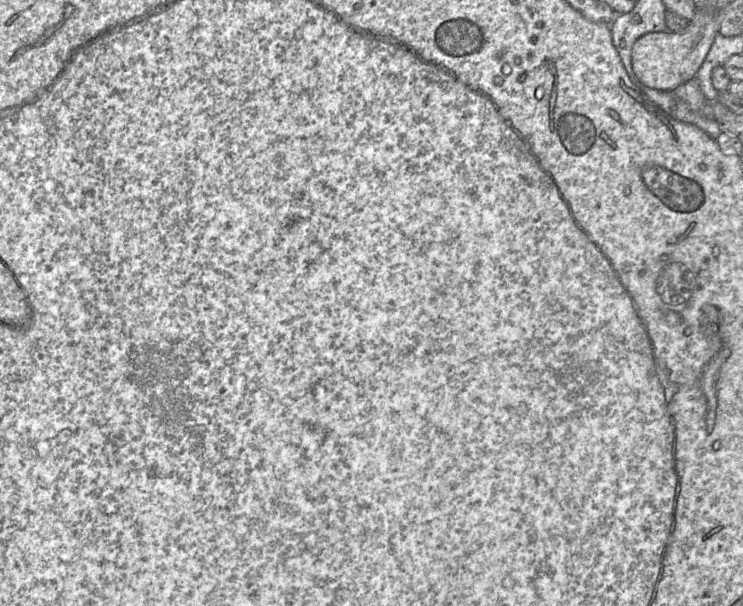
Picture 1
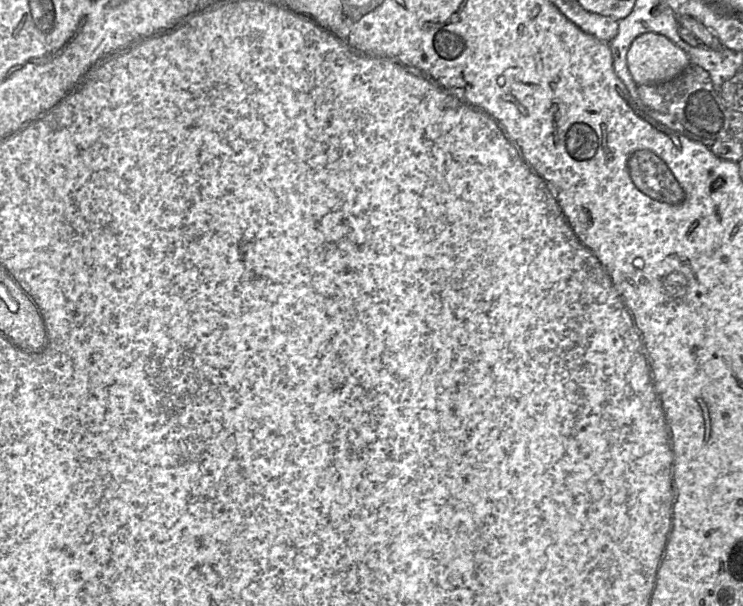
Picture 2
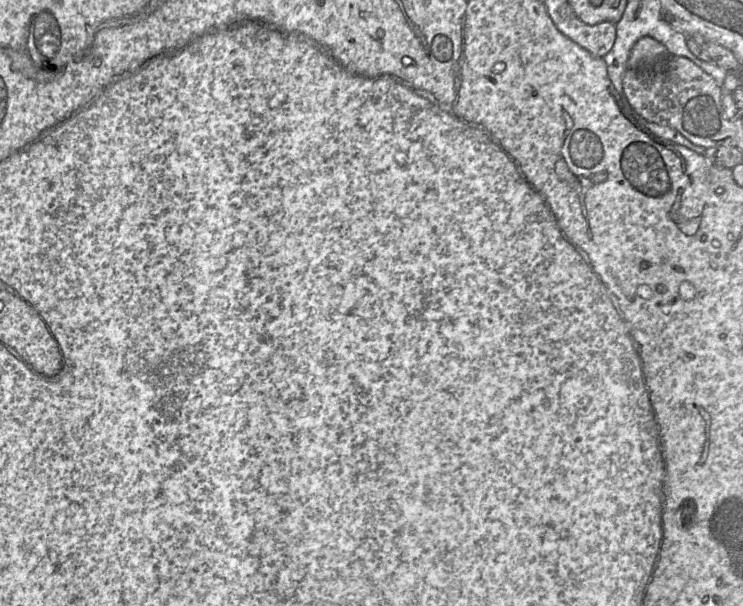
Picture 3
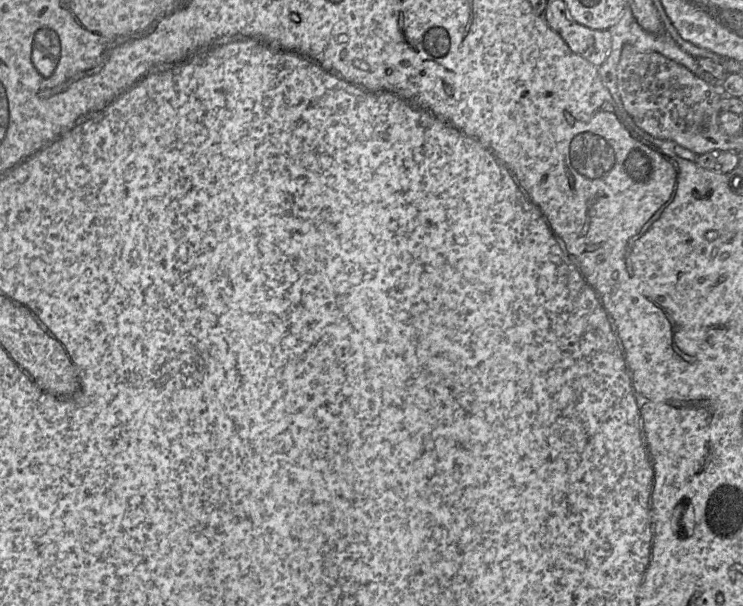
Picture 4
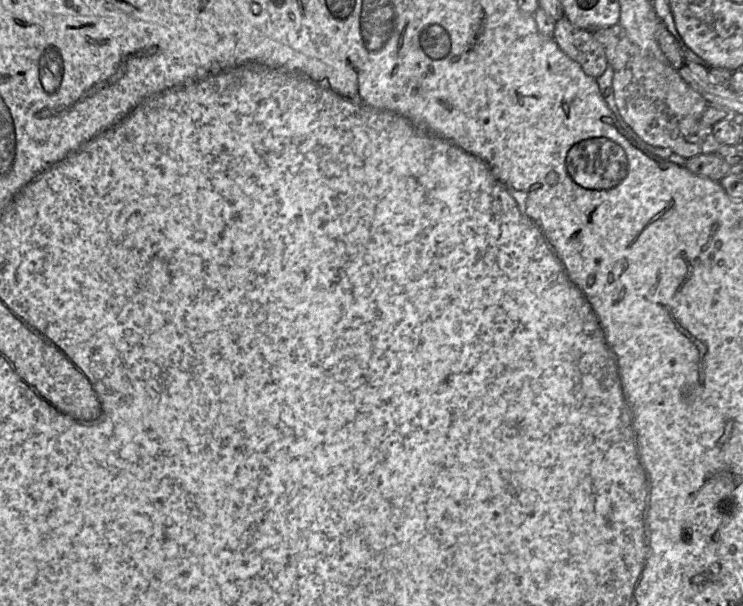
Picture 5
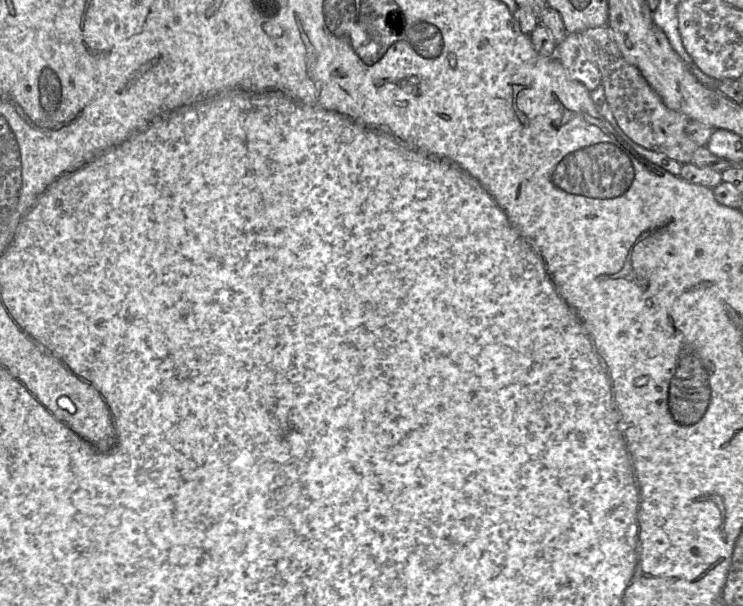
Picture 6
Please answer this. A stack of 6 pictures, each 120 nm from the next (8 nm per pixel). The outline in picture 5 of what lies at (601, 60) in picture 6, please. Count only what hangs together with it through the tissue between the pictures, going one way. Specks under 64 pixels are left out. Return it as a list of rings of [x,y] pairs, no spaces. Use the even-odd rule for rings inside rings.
[[[619,23],[589,31],[593,31],[595,38],[603,46],[608,64],[613,68],[612,89],[618,111],[641,140],[654,147],[670,149],[684,159],[717,152],[721,144],[715,139],[712,127],[701,122],[702,114],[708,105],[707,101],[681,77],[671,64],[659,61],[641,50],[630,40]]]

